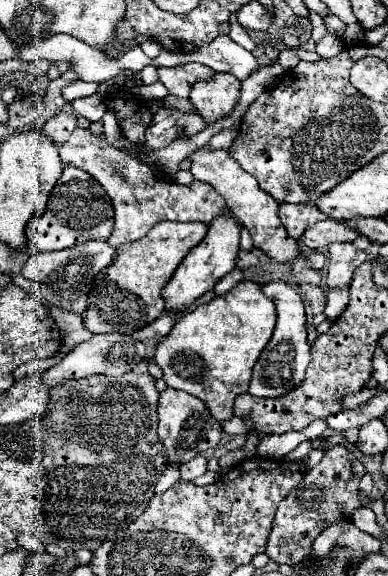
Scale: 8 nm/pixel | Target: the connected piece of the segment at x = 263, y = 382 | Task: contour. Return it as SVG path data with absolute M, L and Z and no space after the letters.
M271 282L261 288L265 296L275 302L277 308L277 326L275 332L261 352L259 360L253 366L253 376L249 382L249 394L259 398L277 398L285 392L291 392L305 380L305 370L309 364L309 342L305 328L305 310L301 296L285 282Z

